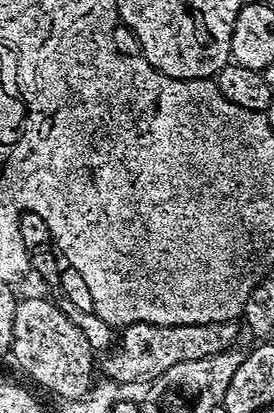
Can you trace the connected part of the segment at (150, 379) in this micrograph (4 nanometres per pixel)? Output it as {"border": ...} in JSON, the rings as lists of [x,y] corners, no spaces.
{"border":[[[233,322],[197,323],[196,325],[156,325],[155,323],[133,323],[121,328],[116,342],[110,347],[107,358],[100,363],[100,371],[107,379],[113,379],[121,385],[142,383],[149,385],[160,378],[172,365],[184,361],[197,361],[213,357],[233,348],[239,341],[238,331]]]}

